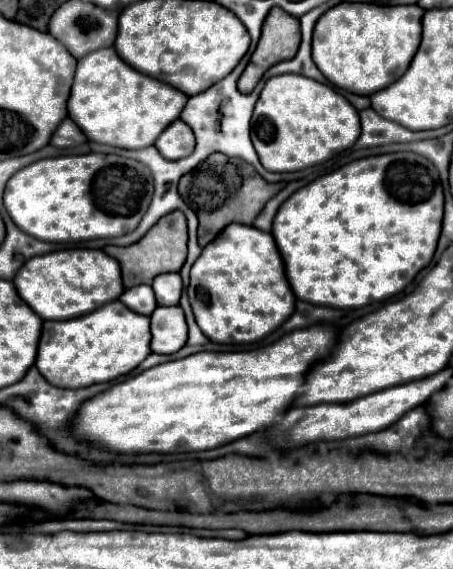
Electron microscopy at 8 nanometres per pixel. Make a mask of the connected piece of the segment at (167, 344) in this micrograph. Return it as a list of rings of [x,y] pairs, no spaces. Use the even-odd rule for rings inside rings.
[[[159,306],[151,314],[151,350],[175,354],[187,342],[187,322],[181,306]]]

